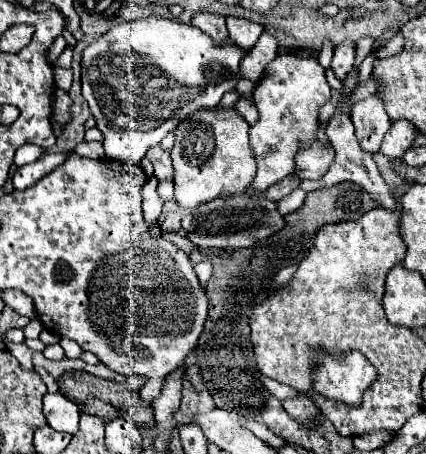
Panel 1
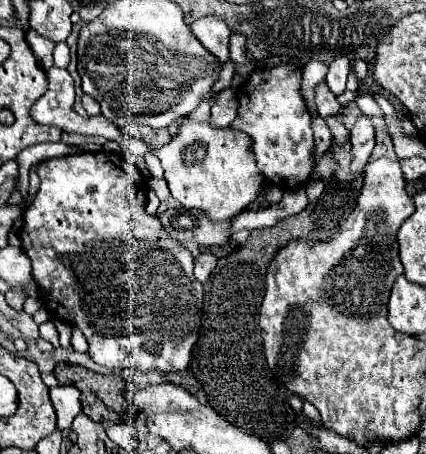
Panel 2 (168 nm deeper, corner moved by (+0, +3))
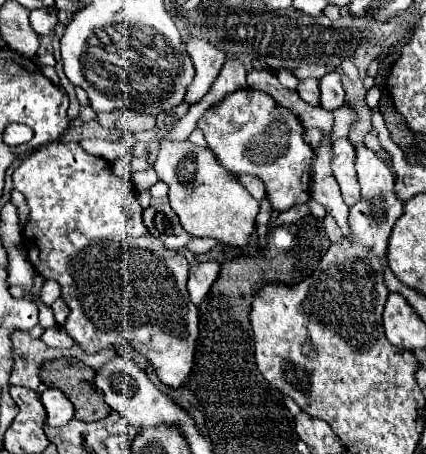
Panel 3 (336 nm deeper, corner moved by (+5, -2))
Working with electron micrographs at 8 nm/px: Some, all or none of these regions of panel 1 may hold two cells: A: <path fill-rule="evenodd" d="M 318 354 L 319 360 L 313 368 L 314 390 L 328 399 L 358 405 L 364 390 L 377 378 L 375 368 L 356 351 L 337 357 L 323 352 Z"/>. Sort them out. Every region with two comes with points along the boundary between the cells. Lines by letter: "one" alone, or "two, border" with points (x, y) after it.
A: one

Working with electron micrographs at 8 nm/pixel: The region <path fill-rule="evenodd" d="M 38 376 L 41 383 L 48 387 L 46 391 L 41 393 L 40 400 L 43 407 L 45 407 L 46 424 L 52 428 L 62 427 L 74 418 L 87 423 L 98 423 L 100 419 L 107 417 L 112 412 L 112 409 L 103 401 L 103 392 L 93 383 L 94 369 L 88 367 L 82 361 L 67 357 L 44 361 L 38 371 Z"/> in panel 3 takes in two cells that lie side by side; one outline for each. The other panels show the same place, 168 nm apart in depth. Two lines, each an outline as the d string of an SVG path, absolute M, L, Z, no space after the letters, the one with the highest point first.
M62 357L44 361L38 371L39 380L48 388L60 389L65 397L73 403L74 418L87 423L96 422L107 417L112 409L103 401L103 392L93 383L94 369L82 361Z
M48 388L40 395L41 404L45 407L46 424L50 427L62 427L74 419L73 403L65 397L60 389Z

